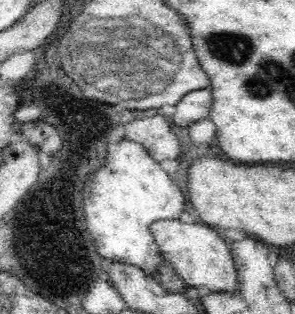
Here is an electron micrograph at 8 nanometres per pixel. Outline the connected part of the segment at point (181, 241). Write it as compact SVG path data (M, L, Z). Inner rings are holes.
M161 220L152 223L151 232L160 247L164 263L171 265L188 286L193 285L205 292L237 293L239 291L239 270L229 251L229 245L223 241L224 235L219 231L206 224Z

